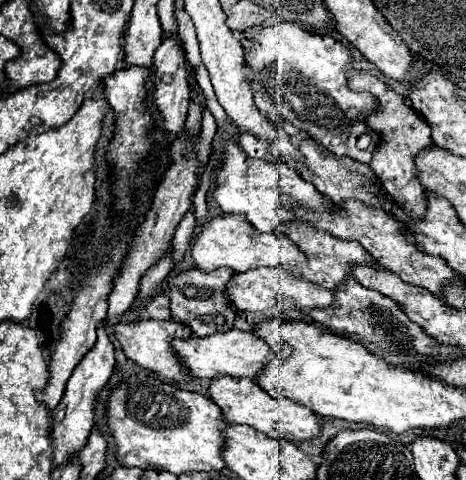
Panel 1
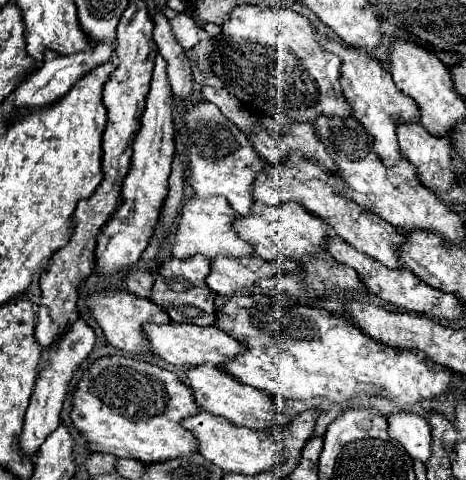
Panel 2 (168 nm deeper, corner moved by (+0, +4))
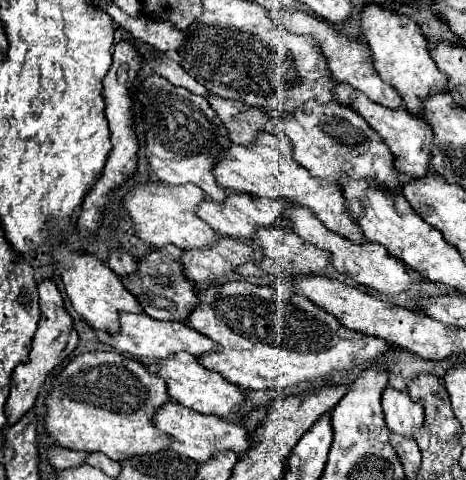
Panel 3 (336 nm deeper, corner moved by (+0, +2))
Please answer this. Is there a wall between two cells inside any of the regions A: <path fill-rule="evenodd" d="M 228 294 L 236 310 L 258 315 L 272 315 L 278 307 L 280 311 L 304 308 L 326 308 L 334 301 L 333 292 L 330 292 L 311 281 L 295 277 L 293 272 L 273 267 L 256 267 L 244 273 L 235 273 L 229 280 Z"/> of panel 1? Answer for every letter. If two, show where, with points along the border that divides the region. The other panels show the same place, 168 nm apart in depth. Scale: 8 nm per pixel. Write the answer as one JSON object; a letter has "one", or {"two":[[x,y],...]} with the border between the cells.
{"A":"one"}

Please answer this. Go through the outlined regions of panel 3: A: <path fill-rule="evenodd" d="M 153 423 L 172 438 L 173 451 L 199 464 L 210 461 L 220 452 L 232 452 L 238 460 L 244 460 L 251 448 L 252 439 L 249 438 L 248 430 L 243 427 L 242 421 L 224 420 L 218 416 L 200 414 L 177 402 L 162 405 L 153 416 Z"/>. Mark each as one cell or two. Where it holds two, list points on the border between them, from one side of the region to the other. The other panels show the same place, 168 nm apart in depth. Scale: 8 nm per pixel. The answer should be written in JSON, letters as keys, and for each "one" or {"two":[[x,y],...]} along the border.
{"A":"one"}

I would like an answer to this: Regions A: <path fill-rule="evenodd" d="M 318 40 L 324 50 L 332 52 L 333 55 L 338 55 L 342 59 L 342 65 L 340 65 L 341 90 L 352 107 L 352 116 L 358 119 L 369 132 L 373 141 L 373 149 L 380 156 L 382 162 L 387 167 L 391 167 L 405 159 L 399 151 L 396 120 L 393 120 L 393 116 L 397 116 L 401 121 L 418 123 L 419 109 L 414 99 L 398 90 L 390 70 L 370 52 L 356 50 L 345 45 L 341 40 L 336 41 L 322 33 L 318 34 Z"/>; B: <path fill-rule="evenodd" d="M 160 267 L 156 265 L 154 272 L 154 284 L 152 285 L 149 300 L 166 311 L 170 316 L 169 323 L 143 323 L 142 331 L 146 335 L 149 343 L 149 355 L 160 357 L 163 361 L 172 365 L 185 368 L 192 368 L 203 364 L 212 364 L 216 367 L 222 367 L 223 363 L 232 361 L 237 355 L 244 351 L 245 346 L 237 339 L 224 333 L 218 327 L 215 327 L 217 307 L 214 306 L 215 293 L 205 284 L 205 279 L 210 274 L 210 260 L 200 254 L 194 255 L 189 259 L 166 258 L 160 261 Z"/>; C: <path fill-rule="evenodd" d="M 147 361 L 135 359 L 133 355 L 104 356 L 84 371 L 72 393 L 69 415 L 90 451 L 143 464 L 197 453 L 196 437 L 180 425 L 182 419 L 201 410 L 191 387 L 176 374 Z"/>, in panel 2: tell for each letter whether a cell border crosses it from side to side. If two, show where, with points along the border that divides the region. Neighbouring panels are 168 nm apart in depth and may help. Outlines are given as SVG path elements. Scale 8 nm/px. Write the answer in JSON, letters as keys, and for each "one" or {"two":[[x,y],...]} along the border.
{"A":"one","B":{"two":[[171,322],[187,322],[199,325],[211,324],[214,326]]},"C":"one"}

